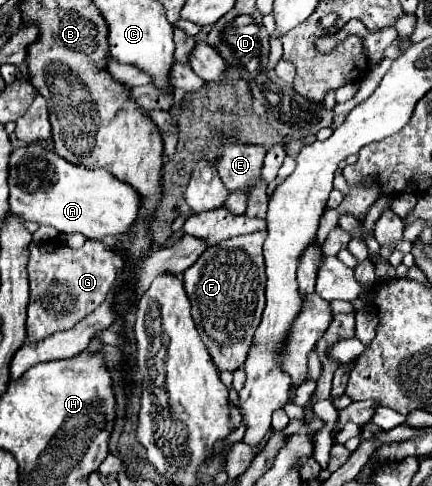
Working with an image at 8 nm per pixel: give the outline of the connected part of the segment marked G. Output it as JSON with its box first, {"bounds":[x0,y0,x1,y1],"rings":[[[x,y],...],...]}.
{"bounds":[27,240,123,340],"rings":[[[87,240],[79,250],[71,250],[65,244],[31,244],[27,264],[31,288],[31,298],[27,306],[27,340],[45,340],[47,336],[73,328],[105,302],[117,274],[123,268],[123,256],[111,246],[105,246],[97,240]]]}

